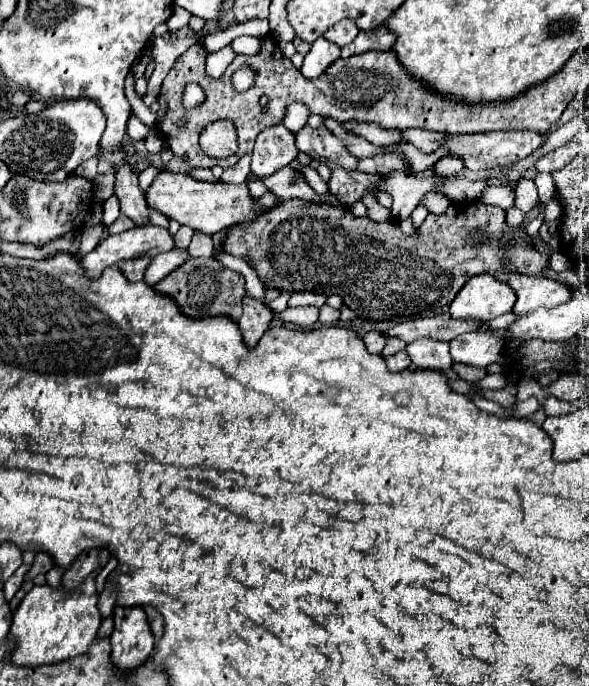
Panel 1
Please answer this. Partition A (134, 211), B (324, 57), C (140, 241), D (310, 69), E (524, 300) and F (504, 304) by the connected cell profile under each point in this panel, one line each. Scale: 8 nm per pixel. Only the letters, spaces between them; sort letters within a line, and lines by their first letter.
A
B D
C
E
F

